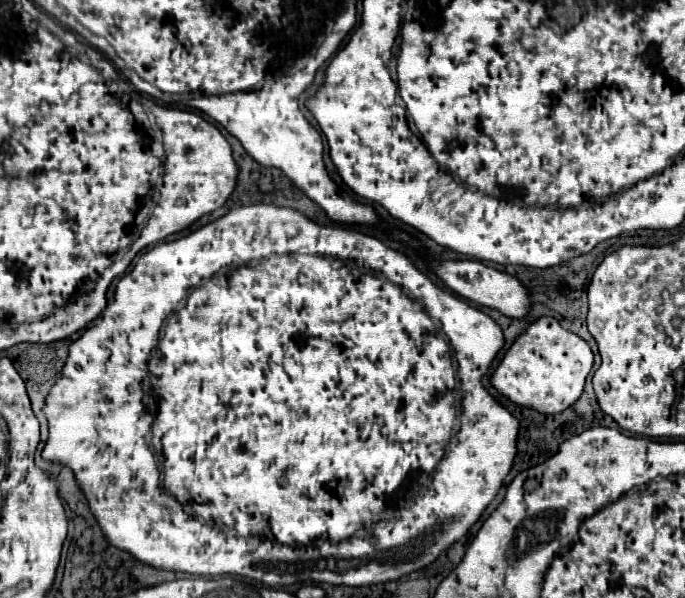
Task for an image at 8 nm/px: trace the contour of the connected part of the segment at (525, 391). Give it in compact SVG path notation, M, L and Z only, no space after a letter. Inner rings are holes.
M541 318L529 326L507 350L491 382L511 402L543 414L559 414L581 396L587 374L595 364L589 344L565 330L555 318Z

